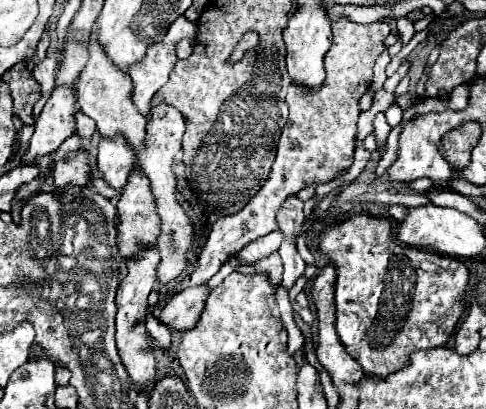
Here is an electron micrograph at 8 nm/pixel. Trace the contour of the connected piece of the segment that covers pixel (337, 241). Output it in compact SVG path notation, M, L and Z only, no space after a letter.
M353 214L341 224L327 226L325 232L319 234L319 248L325 256L329 256L329 260L337 268L337 336L345 346L347 354L351 354L351 358L355 358L361 364L367 376L387 378L395 370L409 366L409 356L415 350L437 348L451 338L465 310L463 298L469 292L469 272L461 260L445 254L431 254L419 248L403 248L391 236L391 224L387 220L377 220L365 214Z

